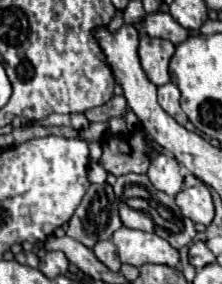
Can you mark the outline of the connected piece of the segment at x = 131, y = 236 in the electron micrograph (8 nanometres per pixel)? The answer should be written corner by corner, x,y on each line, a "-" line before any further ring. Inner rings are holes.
120,227
112,235
112,241
118,247
120,261
134,267
142,267
146,263
176,267
180,263
180,253
166,239
152,233

